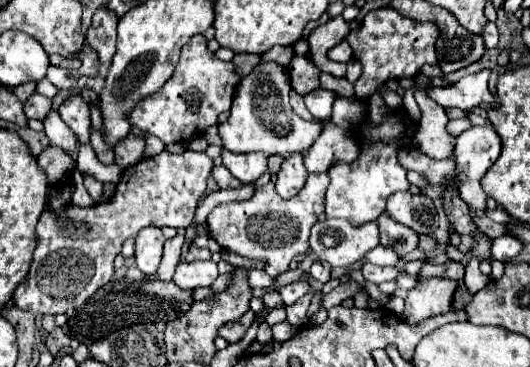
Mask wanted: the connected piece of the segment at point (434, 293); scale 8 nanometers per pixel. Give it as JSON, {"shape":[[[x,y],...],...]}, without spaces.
{"shape":[[[447,277],[417,279],[417,285],[409,289],[405,299],[405,323],[419,323],[421,319],[429,319],[433,315],[451,311],[455,289],[457,281]]]}

